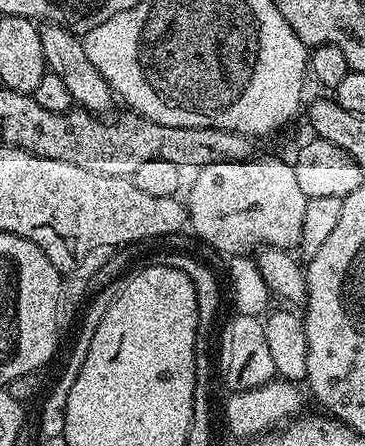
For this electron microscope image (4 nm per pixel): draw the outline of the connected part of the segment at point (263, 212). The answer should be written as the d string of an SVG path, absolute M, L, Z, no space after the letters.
M251 156L247 158L245 162L225 162L224 164L208 164L207 166L201 167L201 169L199 169L197 173L195 173L198 175L195 176L194 183L192 183L190 186L190 202L188 201L188 226L189 229L193 231L193 233L197 235L199 239L201 239L201 241L207 242L208 245L210 245L212 248L218 248L218 246L230 246L233 244L233 242L264 242L260 244L269 244L271 247L274 248L297 247L298 241L300 240L300 228L304 228L304 208L306 207L307 196L304 192L300 192L300 183L297 182L296 172L294 171L293 165L291 165L289 161L281 162L281 160L278 158L258 158L258 157L259 156Z

